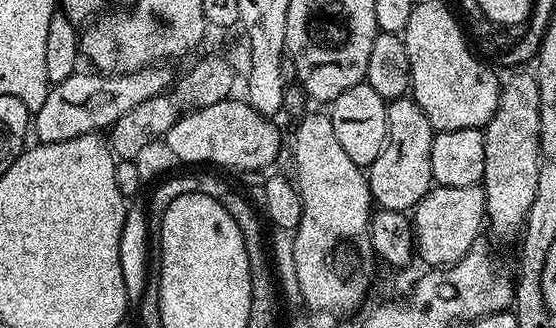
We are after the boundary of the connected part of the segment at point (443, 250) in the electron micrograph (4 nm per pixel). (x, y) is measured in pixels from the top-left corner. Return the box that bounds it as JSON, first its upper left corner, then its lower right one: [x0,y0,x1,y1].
[412,184,486,267]

